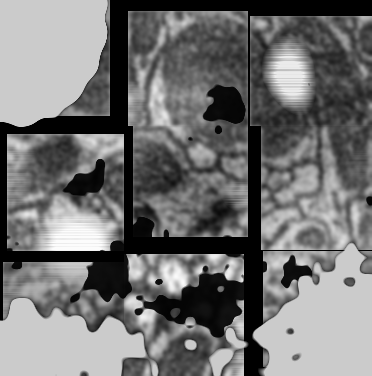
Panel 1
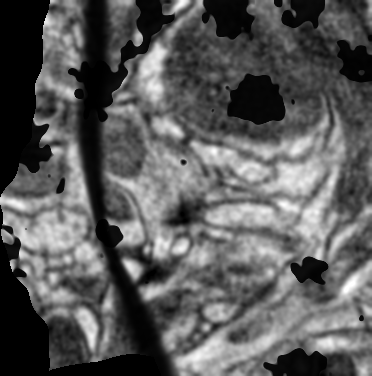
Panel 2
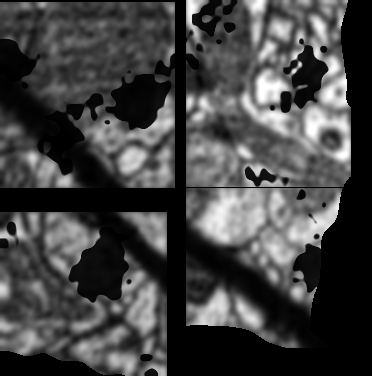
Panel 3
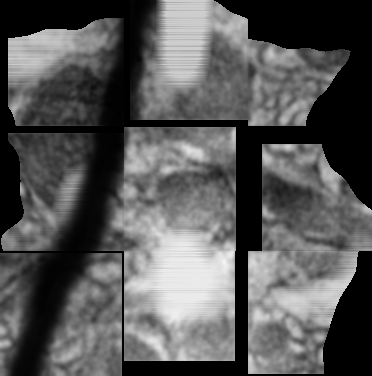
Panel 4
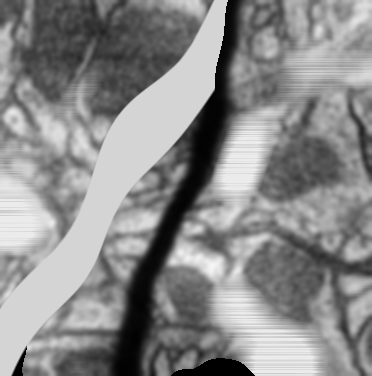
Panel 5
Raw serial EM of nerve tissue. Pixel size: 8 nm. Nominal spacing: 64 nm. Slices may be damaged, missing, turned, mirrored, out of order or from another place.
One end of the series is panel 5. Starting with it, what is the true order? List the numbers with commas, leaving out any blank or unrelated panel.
5, 2, 1, 4, 3

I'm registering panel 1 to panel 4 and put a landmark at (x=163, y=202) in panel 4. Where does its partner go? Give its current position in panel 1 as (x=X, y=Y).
(x=170, y=170)

